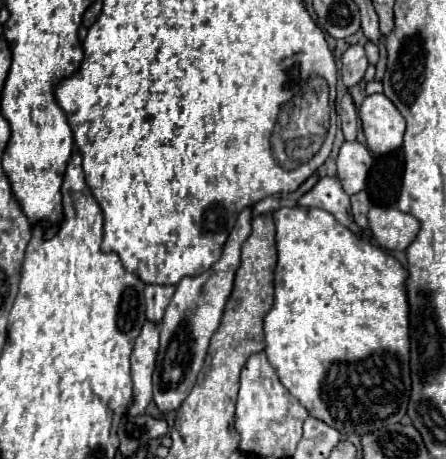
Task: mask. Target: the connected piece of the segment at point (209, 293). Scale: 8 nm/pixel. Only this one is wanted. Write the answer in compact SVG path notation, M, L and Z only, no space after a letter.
M250 208L238 214L236 226L222 246L222 256L216 264L212 264L210 270L198 276L184 276L176 284L174 298L170 300L160 324L160 352L154 370L154 402L160 414L178 410L182 400L190 394L190 388L196 384L196 376L204 364L210 336L216 332L224 312L224 304L232 292L234 274L240 264L240 246L250 234L250 218Z

